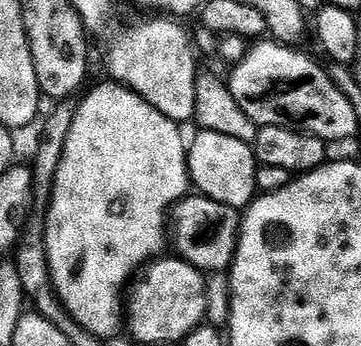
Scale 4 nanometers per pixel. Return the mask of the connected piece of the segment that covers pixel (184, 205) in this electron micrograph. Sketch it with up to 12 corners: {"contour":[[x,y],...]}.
{"contour":[[202,195],[169,210],[174,252],[204,275],[230,270],[240,210]]}

